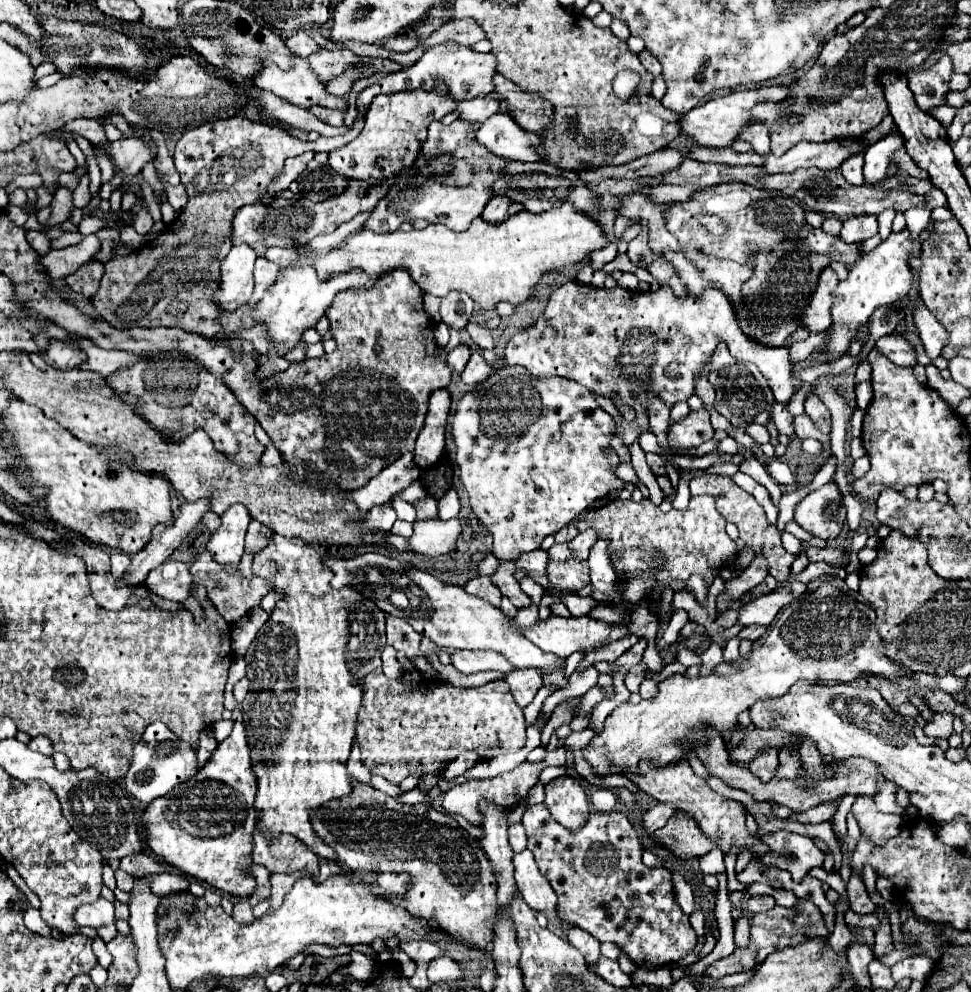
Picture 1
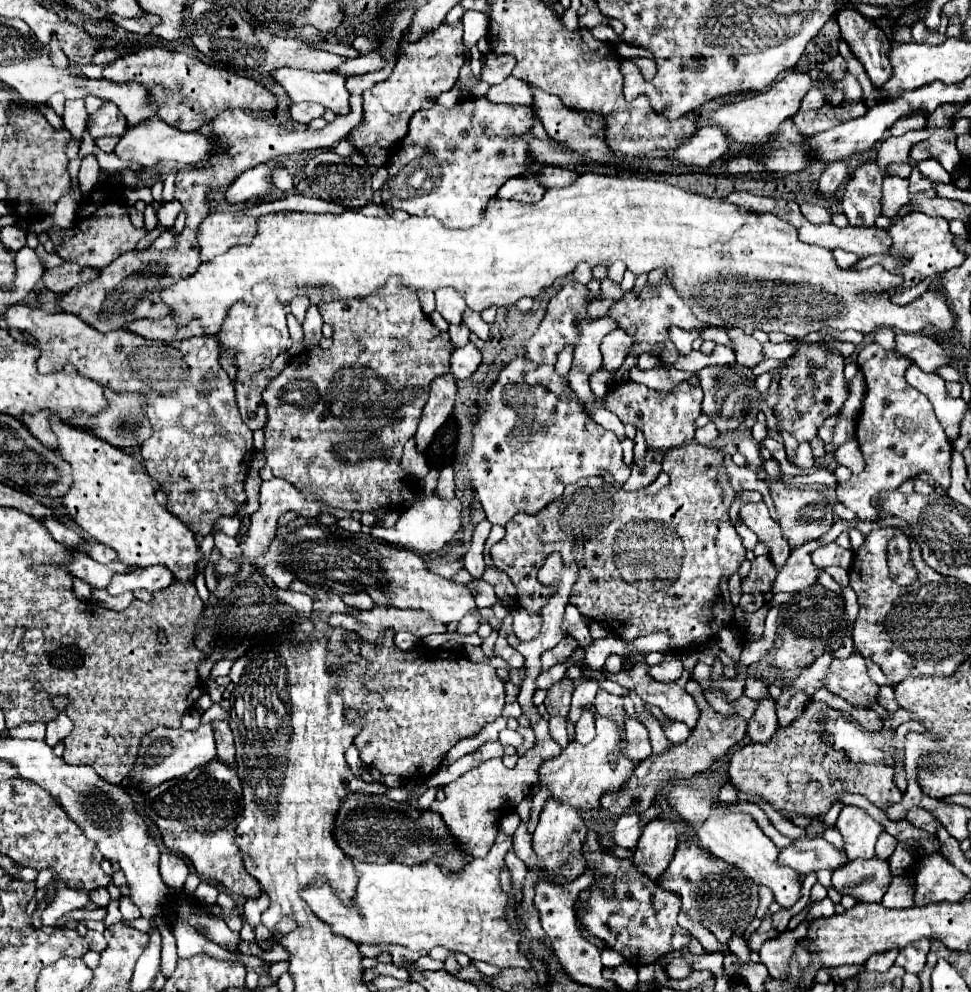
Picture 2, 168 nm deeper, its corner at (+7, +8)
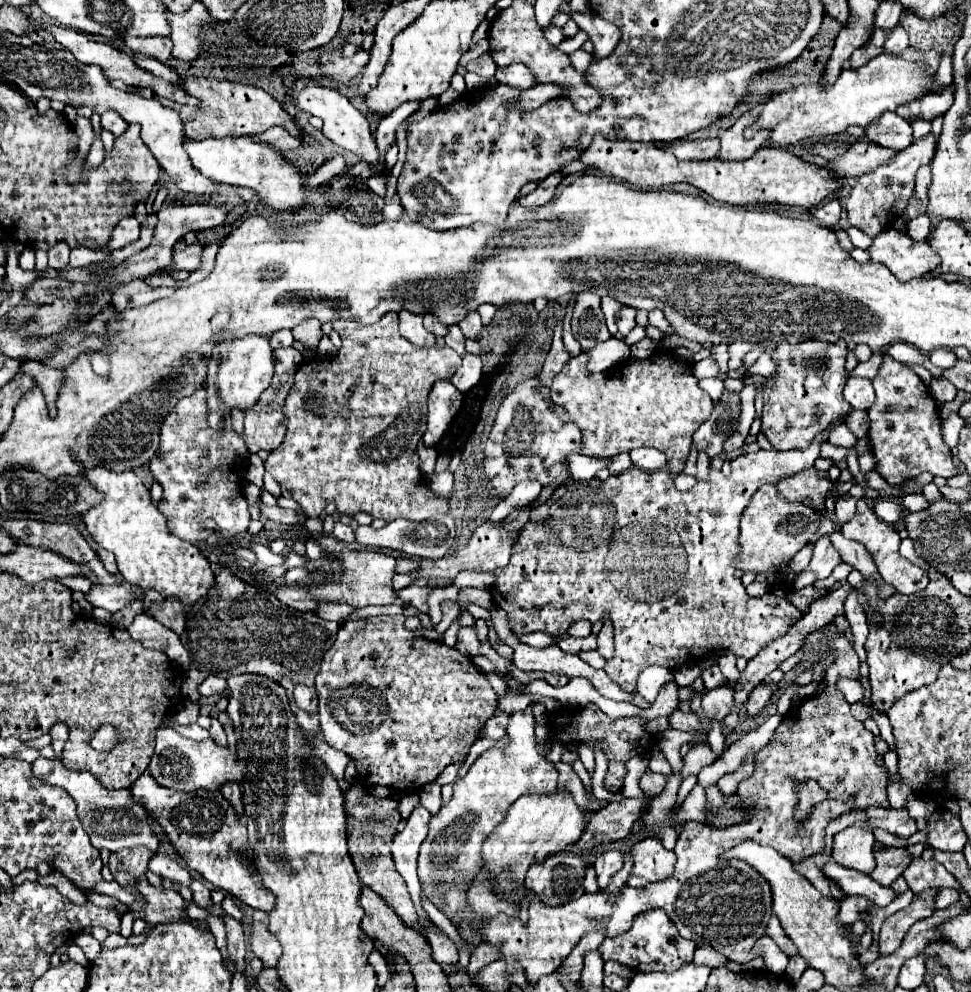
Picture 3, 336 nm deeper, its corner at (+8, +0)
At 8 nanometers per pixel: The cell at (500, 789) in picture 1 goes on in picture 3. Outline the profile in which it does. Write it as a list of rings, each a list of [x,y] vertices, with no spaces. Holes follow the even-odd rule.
[[[531,706],[525,712],[515,712],[507,724],[509,746],[507,748],[489,748],[483,752],[465,778],[459,778],[453,786],[453,798],[447,806],[441,808],[437,816],[429,822],[429,834],[421,844],[419,852],[419,880],[421,892],[441,910],[441,890],[453,882],[453,874],[465,874],[469,882],[481,870],[481,846],[493,828],[505,818],[509,806],[521,794],[537,790],[539,794],[549,794],[557,788],[557,770],[555,766],[537,752],[535,740],[535,720]],[[443,862],[443,864],[435,864]],[[457,870],[457,872],[453,872]]]

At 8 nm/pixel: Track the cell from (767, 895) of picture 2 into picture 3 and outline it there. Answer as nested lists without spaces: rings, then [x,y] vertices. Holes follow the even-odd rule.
[[[772,914],[767,924],[766,934],[776,942],[776,944],[788,957],[799,954],[796,946],[792,942],[792,940],[786,935],[781,927],[778,918],[774,914]]]

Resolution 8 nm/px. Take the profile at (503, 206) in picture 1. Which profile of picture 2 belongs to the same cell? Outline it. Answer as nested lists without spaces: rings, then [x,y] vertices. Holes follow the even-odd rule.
[[[510,178],[496,194],[496,200],[518,200],[518,202],[540,202],[544,196],[542,186],[536,180],[522,180],[522,178]]]

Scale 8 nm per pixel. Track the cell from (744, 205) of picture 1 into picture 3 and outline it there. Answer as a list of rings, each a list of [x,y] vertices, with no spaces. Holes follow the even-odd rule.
[[[883,230],[869,248],[871,260],[885,264],[901,282],[931,274],[941,262],[927,242],[915,242],[897,230]]]

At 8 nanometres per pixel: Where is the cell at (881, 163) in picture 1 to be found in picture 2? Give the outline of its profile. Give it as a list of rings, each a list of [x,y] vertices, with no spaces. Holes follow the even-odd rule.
[[[924,114],[906,116],[906,118],[900,118],[900,120],[890,128],[890,134],[892,134],[892,136],[902,136],[902,134],[906,134],[908,130],[922,130],[924,124],[926,124],[926,116],[924,116]]]

